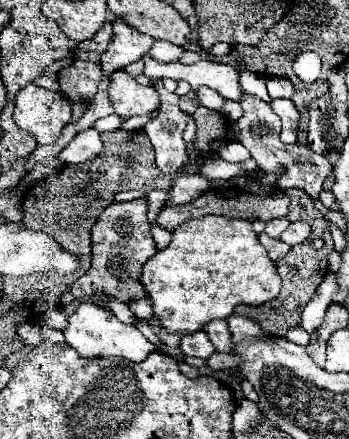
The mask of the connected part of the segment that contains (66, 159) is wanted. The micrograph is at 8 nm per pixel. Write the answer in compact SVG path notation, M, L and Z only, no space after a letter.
M95 129L81 131L59 155L63 163L83 163L89 159L95 159L103 149L101 137Z

